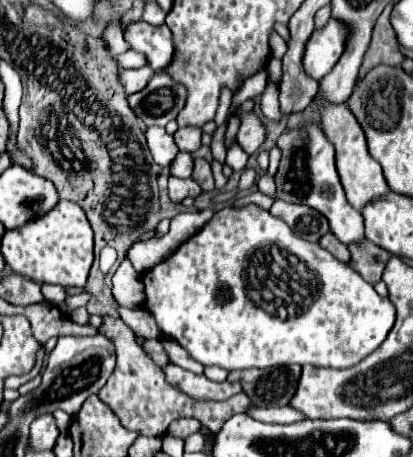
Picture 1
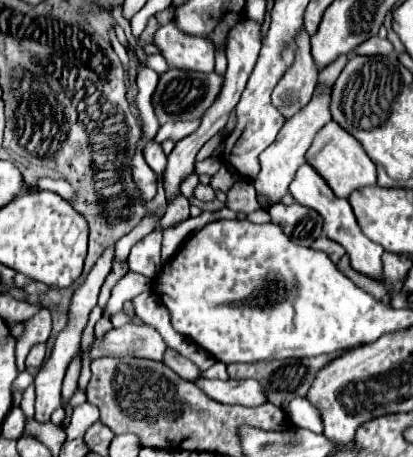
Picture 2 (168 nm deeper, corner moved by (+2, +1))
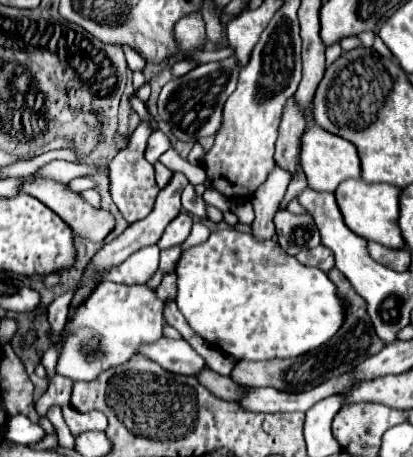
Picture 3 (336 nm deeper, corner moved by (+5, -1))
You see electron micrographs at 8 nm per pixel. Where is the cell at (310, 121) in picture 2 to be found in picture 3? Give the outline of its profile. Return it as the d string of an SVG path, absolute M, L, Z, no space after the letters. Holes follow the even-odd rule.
M275 164L275 168L269 172L267 180L251 196L251 204L255 208L253 234L257 238L273 236L273 232L275 232L273 216L281 208L289 182L291 182L291 174L285 168L281 168L279 164Z

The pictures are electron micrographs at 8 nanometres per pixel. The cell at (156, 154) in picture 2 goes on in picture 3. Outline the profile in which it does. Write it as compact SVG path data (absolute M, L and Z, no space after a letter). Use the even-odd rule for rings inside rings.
M155 162L155 178L157 178L159 188L163 188L163 186L169 182L171 174L173 174L173 172L171 172L167 166L163 166L161 162Z

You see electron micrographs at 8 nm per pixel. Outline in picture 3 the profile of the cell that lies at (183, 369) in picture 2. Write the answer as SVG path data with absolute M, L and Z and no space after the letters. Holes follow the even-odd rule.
M205 366L205 370L195 376L211 394L225 398L225 400L237 400L241 394L241 386L237 386L229 376L221 376L217 372L213 372L211 368Z

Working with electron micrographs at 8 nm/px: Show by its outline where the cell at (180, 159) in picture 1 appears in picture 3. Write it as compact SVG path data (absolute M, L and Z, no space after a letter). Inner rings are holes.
M187 184L183 190L183 208L199 218L205 218L205 202L201 196L195 194L195 186Z

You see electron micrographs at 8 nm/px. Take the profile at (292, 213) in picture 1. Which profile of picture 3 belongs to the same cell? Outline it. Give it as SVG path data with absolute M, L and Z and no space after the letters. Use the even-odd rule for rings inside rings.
M279 210L275 214L275 230L281 248L293 256L301 250L315 248L321 242L311 214L293 214L289 210Z

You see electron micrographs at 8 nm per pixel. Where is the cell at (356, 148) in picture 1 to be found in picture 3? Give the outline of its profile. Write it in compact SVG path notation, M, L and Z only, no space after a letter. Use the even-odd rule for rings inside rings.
M311 126L303 134L301 166L307 176L309 188L313 188L317 192L335 192L343 180L361 178L361 162L359 162L357 148L349 140L343 140L341 136L335 136L327 130L323 130L321 126Z

